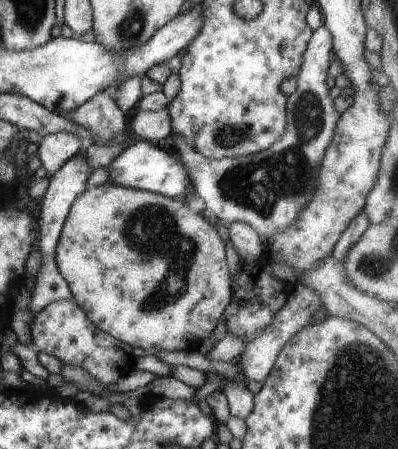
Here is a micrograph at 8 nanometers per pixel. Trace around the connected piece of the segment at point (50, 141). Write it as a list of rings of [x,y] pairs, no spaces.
[[[59,131],[46,134],[39,140],[35,162],[46,170],[45,176],[50,177],[65,159],[75,155],[81,148],[82,140],[77,135]]]

